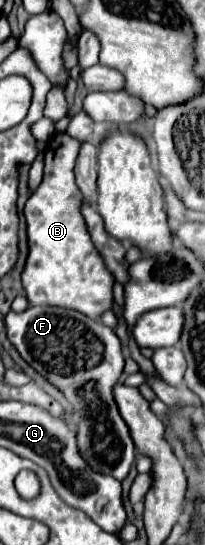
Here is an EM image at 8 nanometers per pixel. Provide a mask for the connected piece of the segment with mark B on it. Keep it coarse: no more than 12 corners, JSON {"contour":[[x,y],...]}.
{"contour":[[55,134],[25,204],[31,306],[111,310],[113,276],[81,220],[75,158]]}

